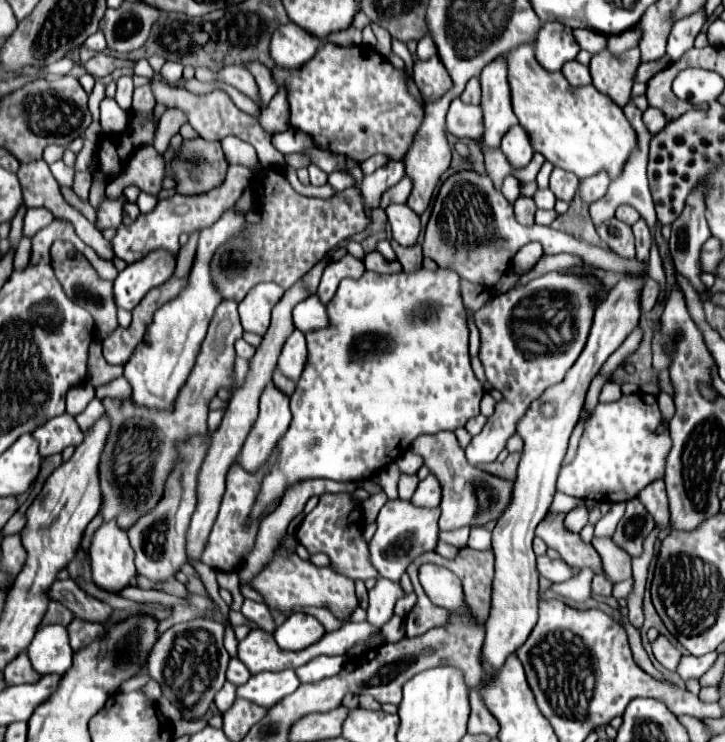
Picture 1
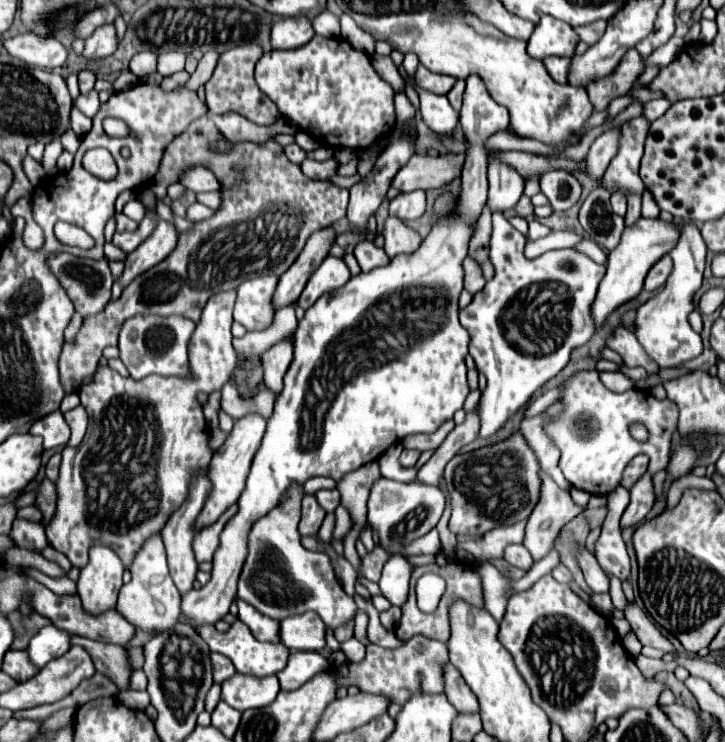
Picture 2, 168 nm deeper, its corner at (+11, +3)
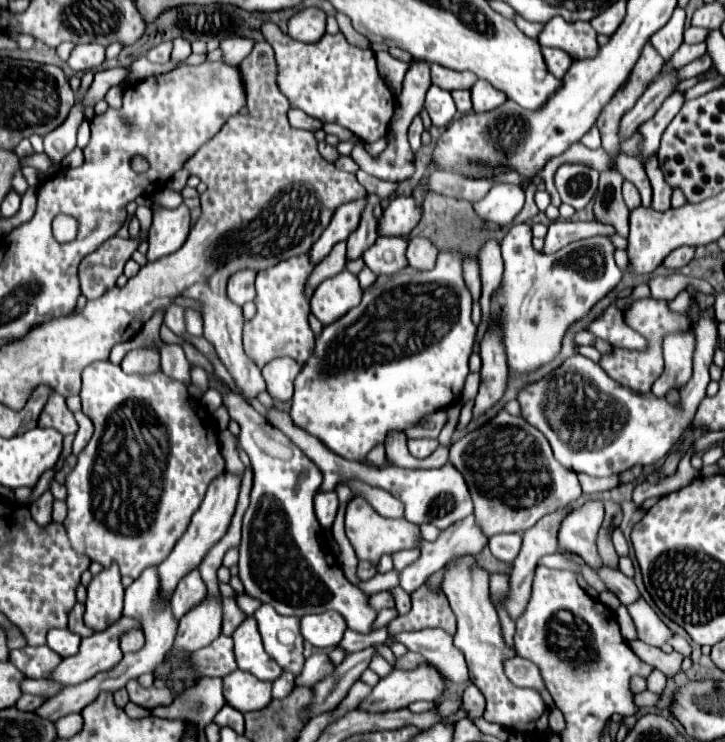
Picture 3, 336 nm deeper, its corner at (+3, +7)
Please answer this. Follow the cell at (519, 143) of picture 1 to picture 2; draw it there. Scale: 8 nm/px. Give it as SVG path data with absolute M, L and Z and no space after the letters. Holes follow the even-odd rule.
M492 160L488 164L488 200L486 206L492 212L510 210L520 196L524 194L524 180L514 168L508 164L500 164L500 160Z

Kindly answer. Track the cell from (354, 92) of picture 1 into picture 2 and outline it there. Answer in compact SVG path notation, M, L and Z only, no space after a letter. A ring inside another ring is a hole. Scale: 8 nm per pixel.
M314 36L308 44L294 50L270 50L256 64L256 82L260 90L278 106L284 118L312 134L320 144L328 144L332 148L368 148L380 136L386 136L396 124L394 92L390 84L378 76L370 58L364 52L356 52L344 38Z

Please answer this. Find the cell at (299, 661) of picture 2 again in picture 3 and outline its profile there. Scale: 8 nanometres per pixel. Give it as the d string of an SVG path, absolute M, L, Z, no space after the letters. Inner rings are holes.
M282 672L282 674L280 674L280 678L276 678L276 680L274 680L272 696L274 696L274 698L284 698L284 696L288 696L288 692L292 692L292 688L294 688L296 678L298 678L298 674Z

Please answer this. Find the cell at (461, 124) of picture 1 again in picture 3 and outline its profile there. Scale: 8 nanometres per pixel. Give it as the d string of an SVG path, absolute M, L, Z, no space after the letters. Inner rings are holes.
M434 84L426 92L424 108L430 114L432 126L448 126L456 116L456 106L454 106L454 100L452 100L450 92L442 90Z

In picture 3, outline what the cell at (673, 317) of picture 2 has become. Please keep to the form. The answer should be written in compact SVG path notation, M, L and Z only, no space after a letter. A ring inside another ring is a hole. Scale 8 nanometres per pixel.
M692 328L664 336L662 350L666 368L664 374L652 386L652 392L656 396L664 396L670 388L682 388L682 384L690 380L694 348L696 348L696 336Z

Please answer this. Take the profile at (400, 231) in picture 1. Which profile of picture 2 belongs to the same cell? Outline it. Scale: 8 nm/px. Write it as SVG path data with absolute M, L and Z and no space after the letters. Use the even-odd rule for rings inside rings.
M388 218L384 226L384 250L390 258L398 254L412 254L422 244L422 238L404 222L398 222L396 218Z

